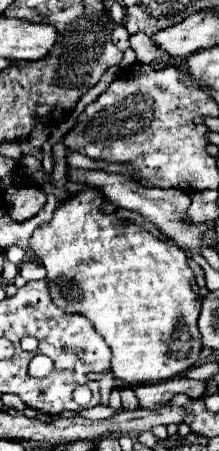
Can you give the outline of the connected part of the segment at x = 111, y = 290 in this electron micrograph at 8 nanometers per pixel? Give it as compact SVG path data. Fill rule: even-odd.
M85 185L83 189L77 189L77 191L71 191L71 195L67 199L63 199L55 213L53 213L53 219L49 223L43 223L35 229L29 245L31 249L35 251L35 255L41 259L43 267L47 269L47 279L51 281L49 283L49 293L51 293L51 299L53 303L67 311L67 313L77 313L77 315L83 315L87 317L95 331L105 339L105 343L109 345L109 349L113 351L113 361L111 361L111 369L115 373L117 379L123 379L125 383L129 385L135 385L135 383L149 383L149 381L159 381L159 379L171 379L183 371L187 371L189 367L193 367L197 363L197 357L199 357L199 351L201 351L201 343L199 343L199 329L197 329L197 317L199 317L199 287L195 283L195 273L193 269L189 267L189 259L185 255L183 249L179 249L177 245L171 245L163 239L157 239L153 237L149 231L145 231L139 223L135 221L123 221L119 219L115 213L103 213L103 205L105 205L105 195L91 187L91 185Z

